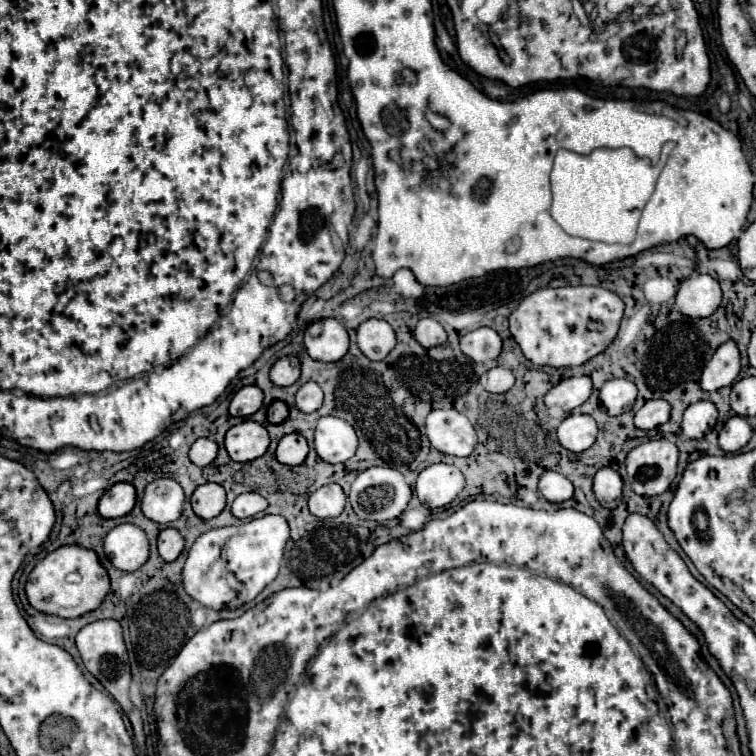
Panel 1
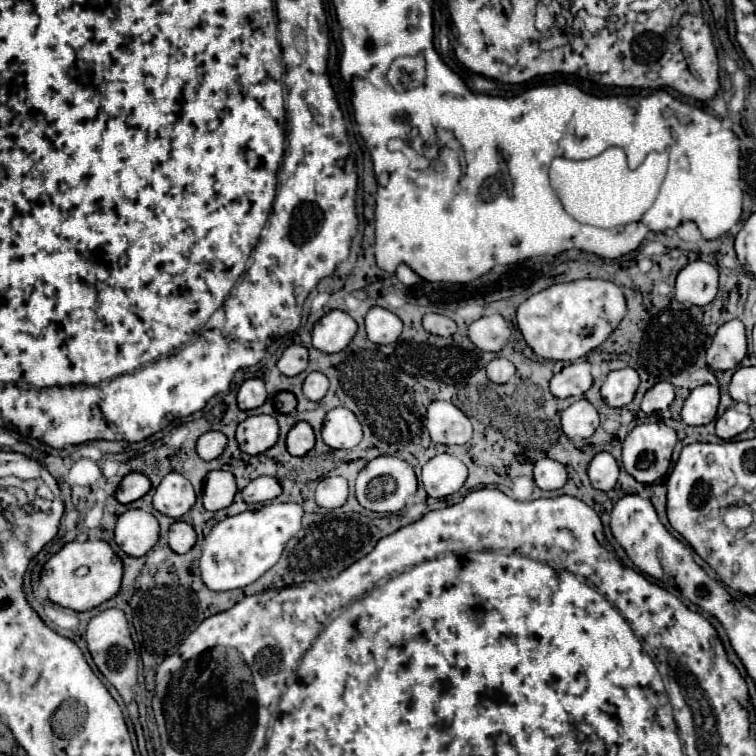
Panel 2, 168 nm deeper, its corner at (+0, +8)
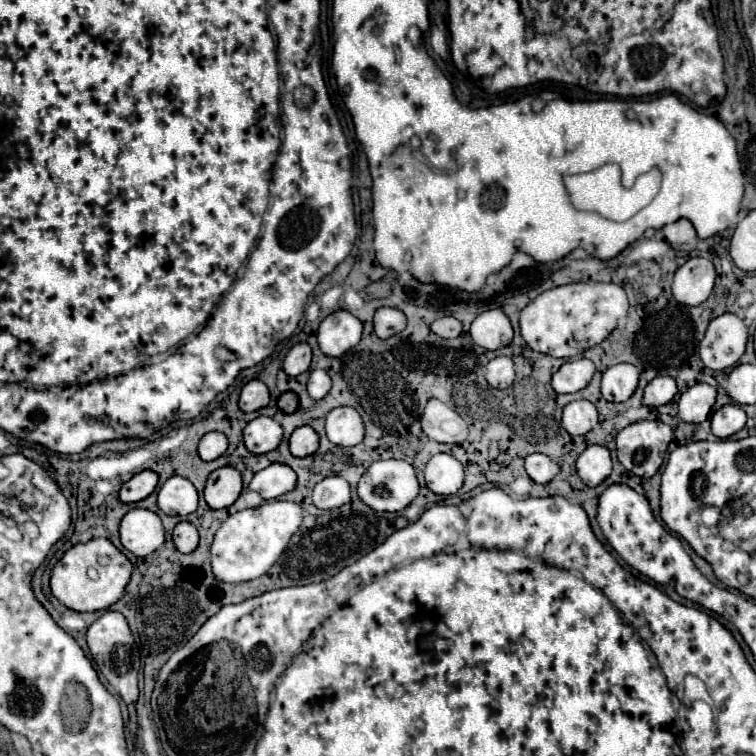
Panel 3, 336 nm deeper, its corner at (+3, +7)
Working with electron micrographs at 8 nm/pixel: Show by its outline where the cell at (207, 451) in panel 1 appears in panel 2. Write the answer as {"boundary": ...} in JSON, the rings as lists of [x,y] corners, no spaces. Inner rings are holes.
{"boundary":[[[206,432],[198,438],[198,456],[202,460],[214,460],[218,458],[226,448],[226,436],[222,432]]]}

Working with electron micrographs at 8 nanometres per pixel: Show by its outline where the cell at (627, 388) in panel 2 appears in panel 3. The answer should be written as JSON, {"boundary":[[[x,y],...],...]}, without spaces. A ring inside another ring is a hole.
{"boundary":[[[629,363],[613,365],[603,373],[601,395],[607,401],[627,401],[637,387],[637,379],[639,379],[639,371],[635,365]]]}

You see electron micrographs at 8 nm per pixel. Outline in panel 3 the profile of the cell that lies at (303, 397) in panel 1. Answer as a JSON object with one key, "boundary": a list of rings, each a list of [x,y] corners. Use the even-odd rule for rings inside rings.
{"boundary":[[[317,369],[317,371],[311,371],[309,375],[309,381],[307,381],[307,393],[311,395],[311,399],[323,399],[331,389],[331,379],[325,371]]]}

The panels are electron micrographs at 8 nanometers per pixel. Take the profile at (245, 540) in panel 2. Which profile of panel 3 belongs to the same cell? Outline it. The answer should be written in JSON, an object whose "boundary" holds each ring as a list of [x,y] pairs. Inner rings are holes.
{"boundary":[[[265,501],[261,507],[229,515],[217,529],[211,545],[211,567],[215,579],[223,583],[241,583],[267,573],[299,529],[301,519],[303,509],[291,501]]]}

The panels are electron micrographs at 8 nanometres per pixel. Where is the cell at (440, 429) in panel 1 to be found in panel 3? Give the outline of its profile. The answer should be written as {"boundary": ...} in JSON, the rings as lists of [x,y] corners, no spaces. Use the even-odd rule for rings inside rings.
{"boundary":[[[439,399],[427,403],[419,421],[423,433],[437,443],[463,443],[467,439],[467,423]]]}

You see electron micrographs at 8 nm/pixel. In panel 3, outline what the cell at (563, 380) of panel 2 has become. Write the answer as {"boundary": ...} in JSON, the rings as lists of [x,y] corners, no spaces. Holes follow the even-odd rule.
{"boundary":[[[575,359],[567,361],[559,367],[559,371],[551,379],[551,387],[557,393],[575,393],[589,385],[595,373],[595,365],[589,359]]]}

